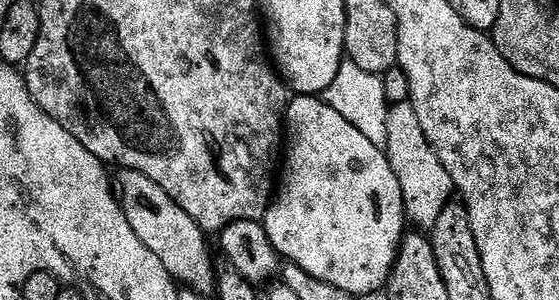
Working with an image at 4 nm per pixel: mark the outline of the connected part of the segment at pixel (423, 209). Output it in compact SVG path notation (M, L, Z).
M402 101L389 107L383 154L398 185L401 186L401 196L405 202L408 222L418 223L419 226L425 227L421 229L432 228L433 222L437 220L445 204L450 202L455 188L447 169L443 169L437 154L425 140L425 134L415 117L412 103Z

